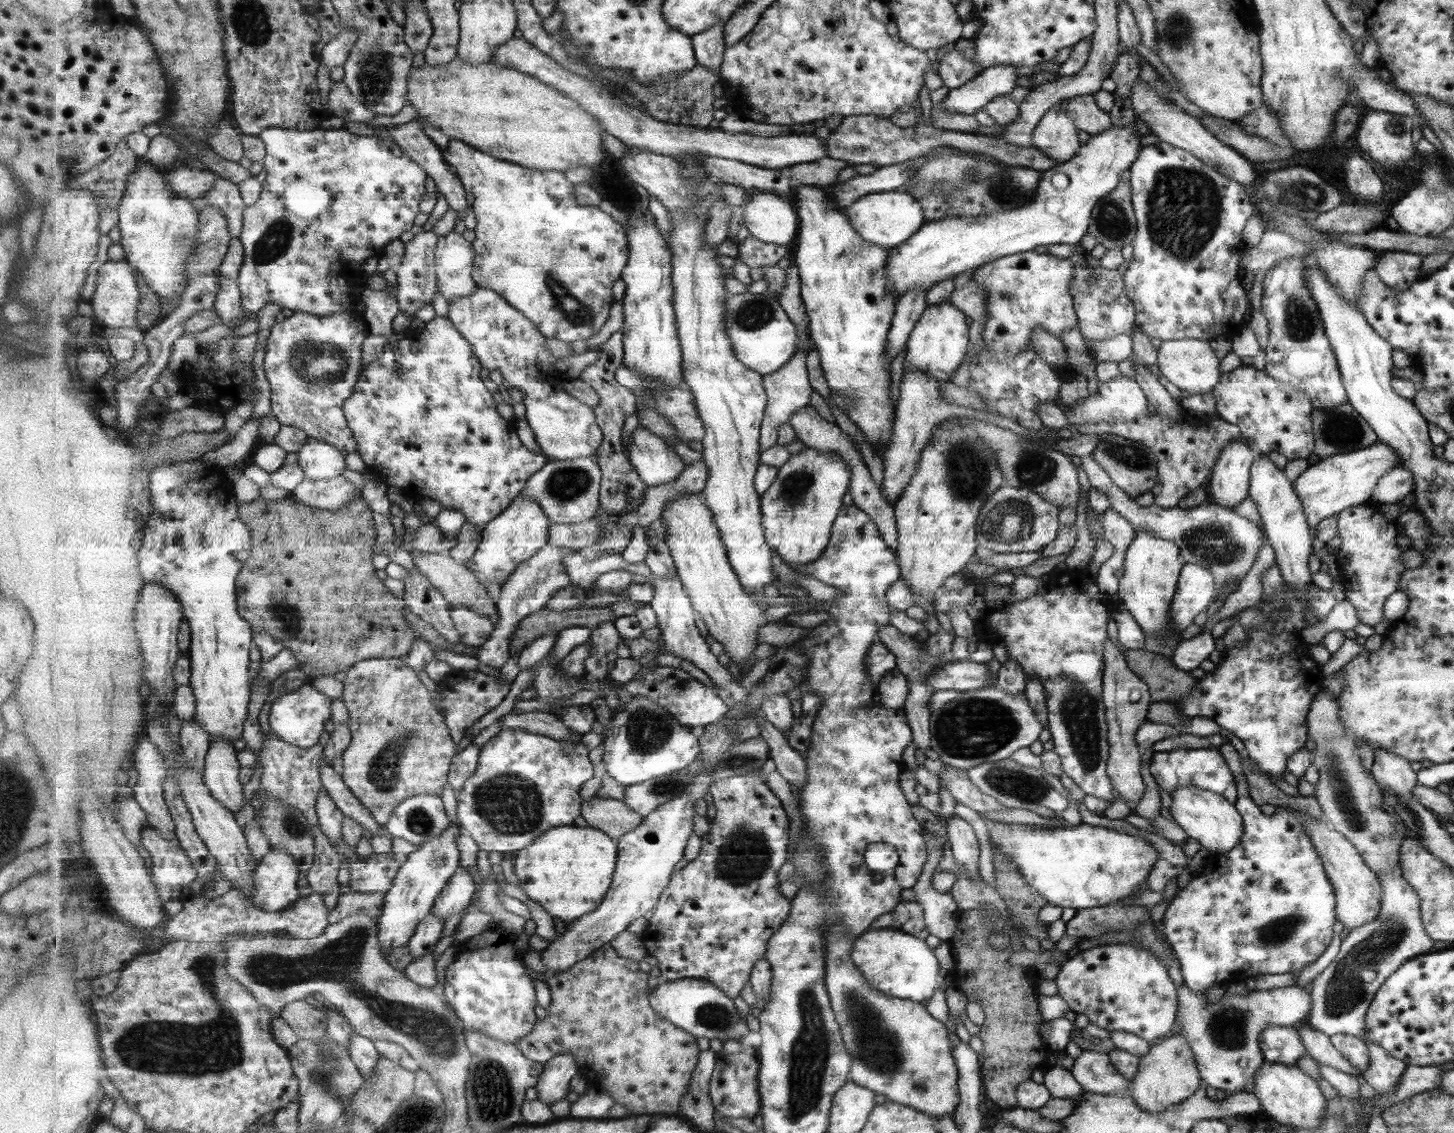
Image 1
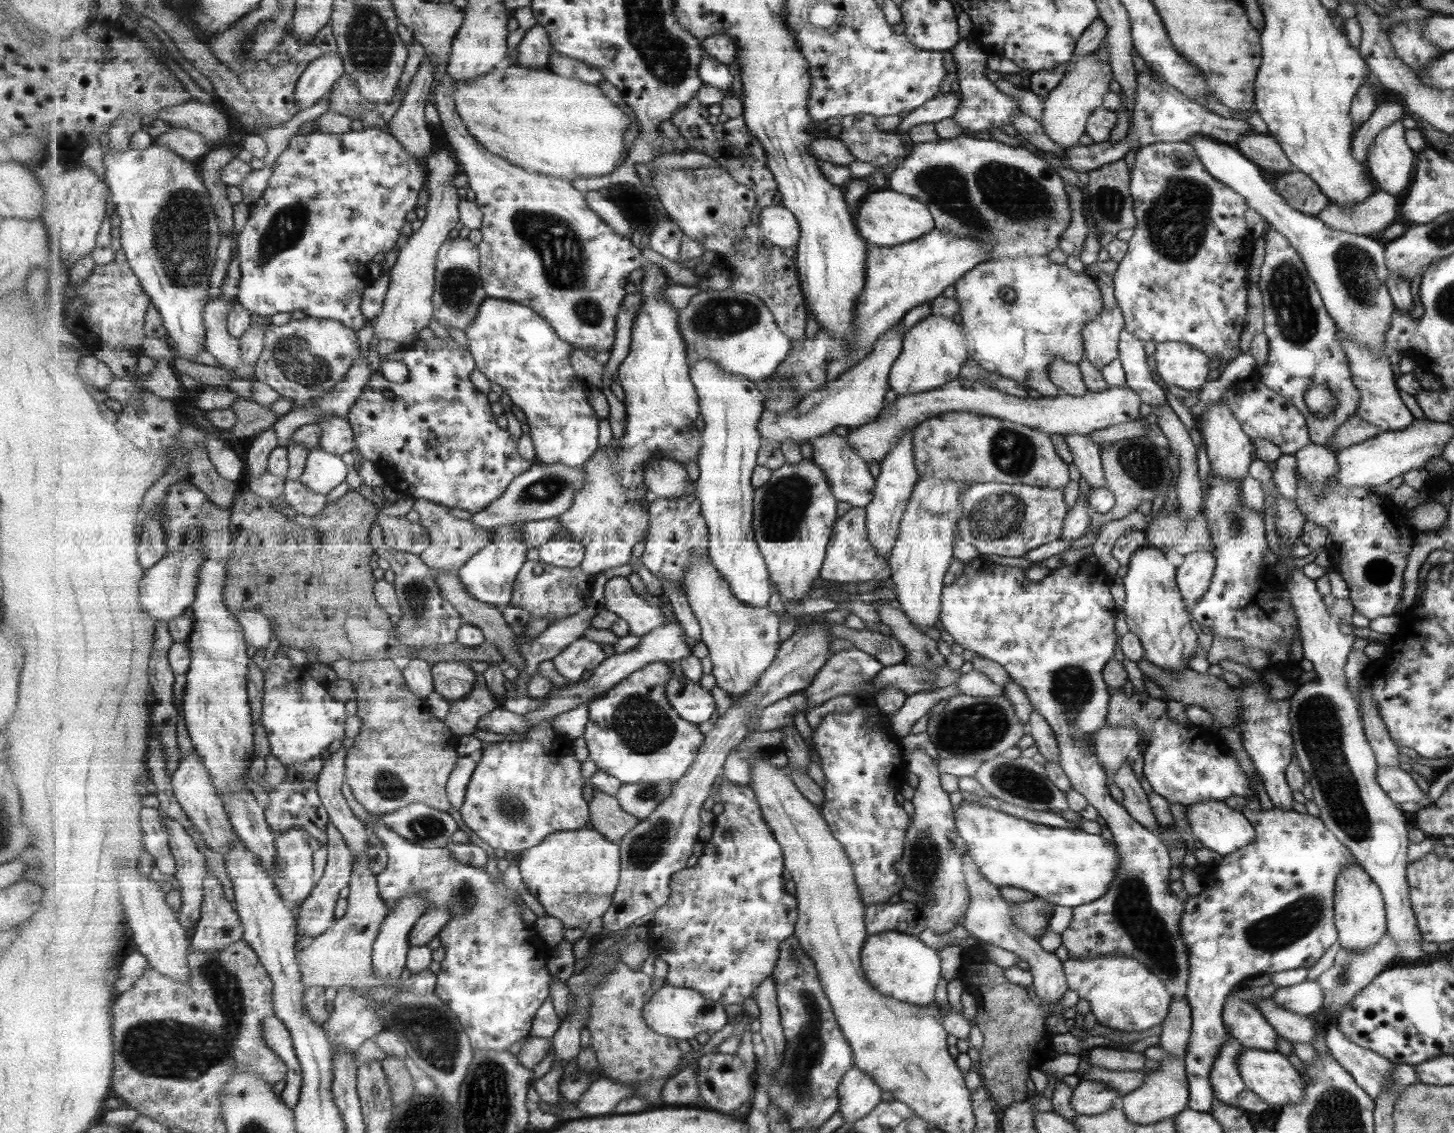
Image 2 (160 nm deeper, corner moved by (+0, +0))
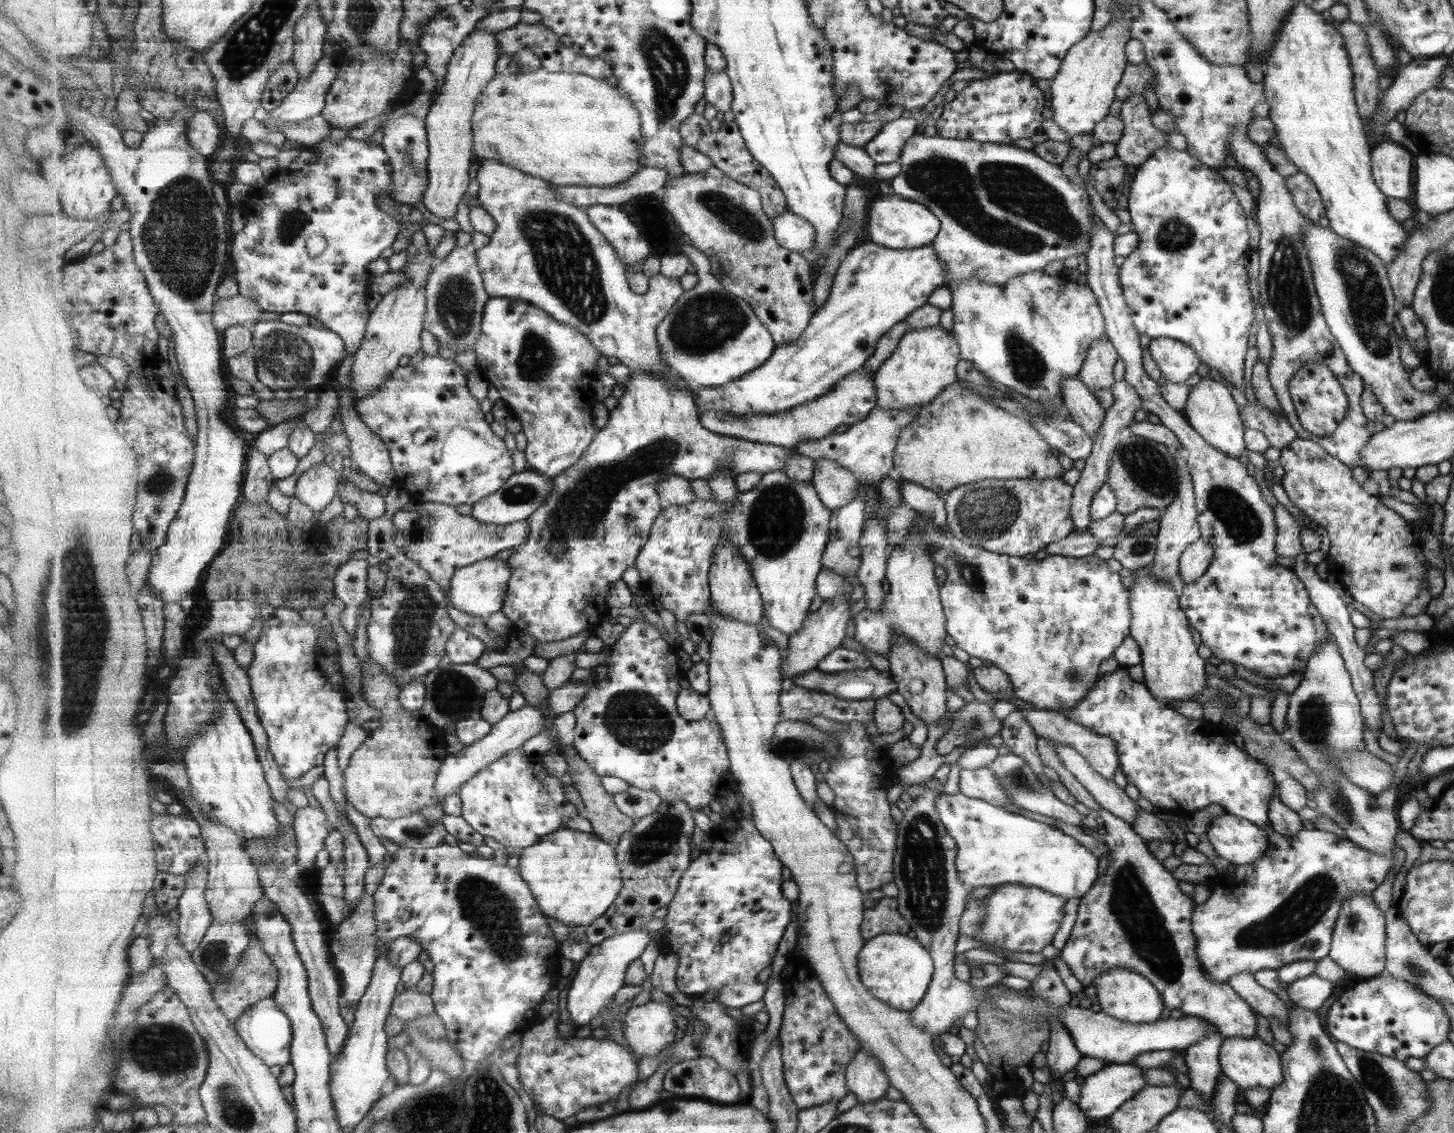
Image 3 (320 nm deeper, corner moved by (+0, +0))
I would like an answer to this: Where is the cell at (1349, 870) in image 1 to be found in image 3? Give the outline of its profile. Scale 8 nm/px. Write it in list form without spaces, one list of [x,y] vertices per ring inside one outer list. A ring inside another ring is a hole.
[[[1352,894],[1339,910],[1329,958],[1356,982],[1378,977],[1385,970],[1385,916],[1371,900],[1371,894]]]

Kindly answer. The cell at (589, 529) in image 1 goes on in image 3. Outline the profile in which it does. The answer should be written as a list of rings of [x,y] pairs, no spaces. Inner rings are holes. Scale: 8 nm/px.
[[[425,502],[419,509],[419,518],[414,524],[412,543],[404,549],[411,561],[426,570],[444,590],[451,589],[454,574],[462,568],[495,556],[501,550],[517,548],[530,533],[528,520],[513,524],[487,524],[479,522],[472,514],[459,514],[448,504]]]

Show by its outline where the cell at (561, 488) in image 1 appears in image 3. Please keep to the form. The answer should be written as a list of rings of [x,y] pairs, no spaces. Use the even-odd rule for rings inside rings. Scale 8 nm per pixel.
[[[523,471],[514,474],[498,491],[474,504],[471,514],[479,522],[486,522],[487,524],[504,525],[528,520],[533,512],[537,510],[537,507],[544,505],[551,489],[551,476],[542,476],[535,471]]]

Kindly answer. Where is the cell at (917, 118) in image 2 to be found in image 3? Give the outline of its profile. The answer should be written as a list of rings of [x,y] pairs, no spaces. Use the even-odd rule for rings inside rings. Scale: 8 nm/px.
[[[915,114],[909,118],[898,117],[885,121],[879,132],[864,144],[863,150],[874,163],[899,160],[903,143],[915,132]]]

